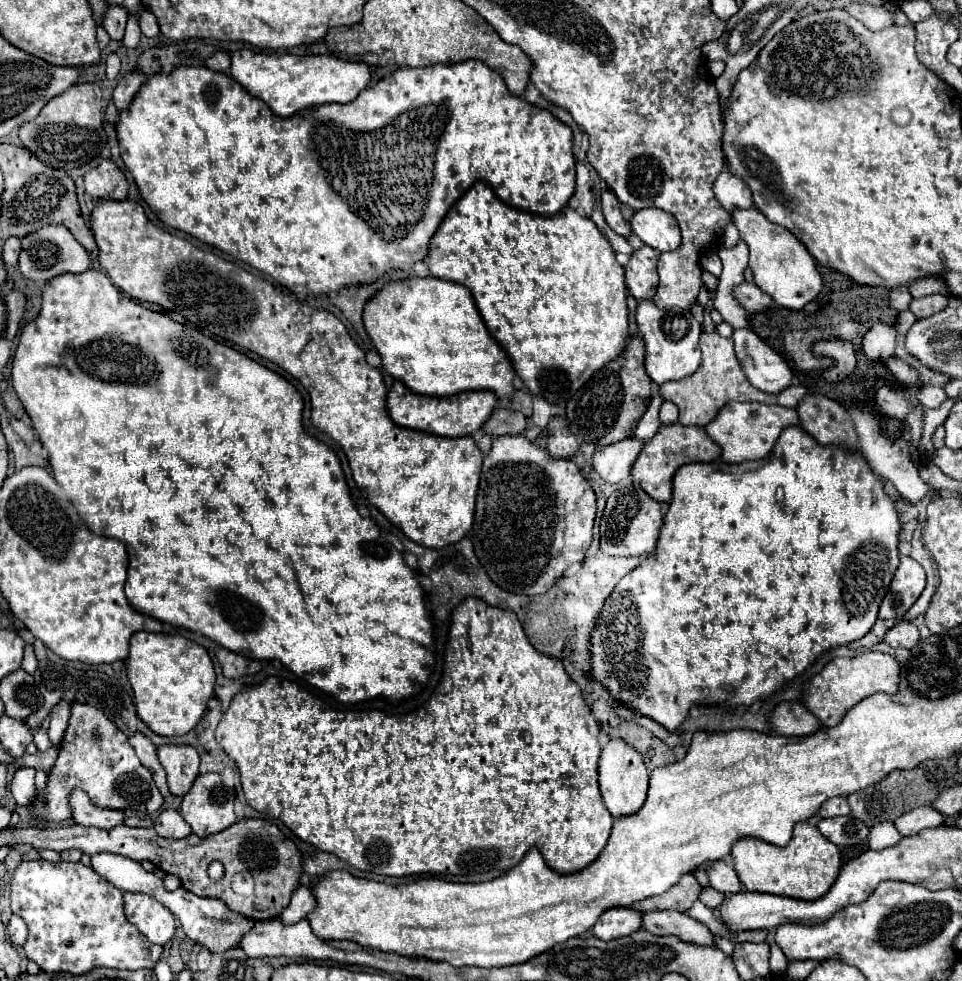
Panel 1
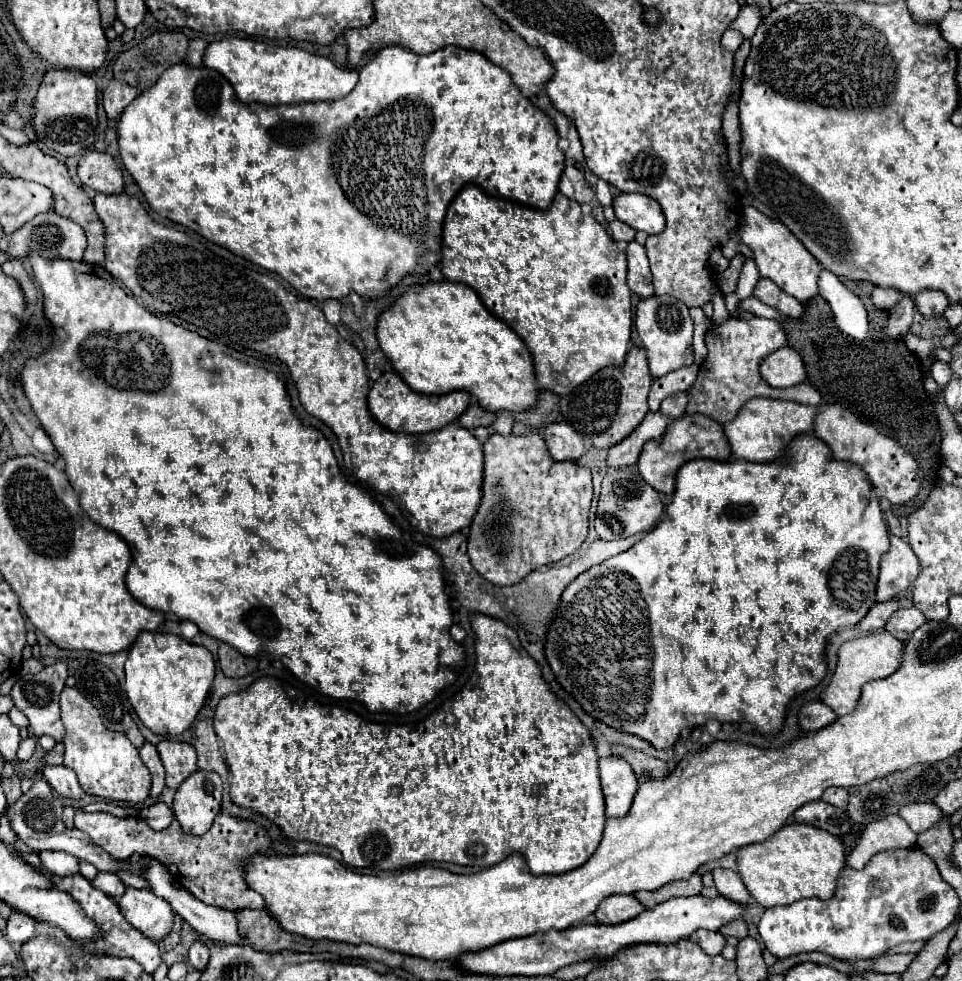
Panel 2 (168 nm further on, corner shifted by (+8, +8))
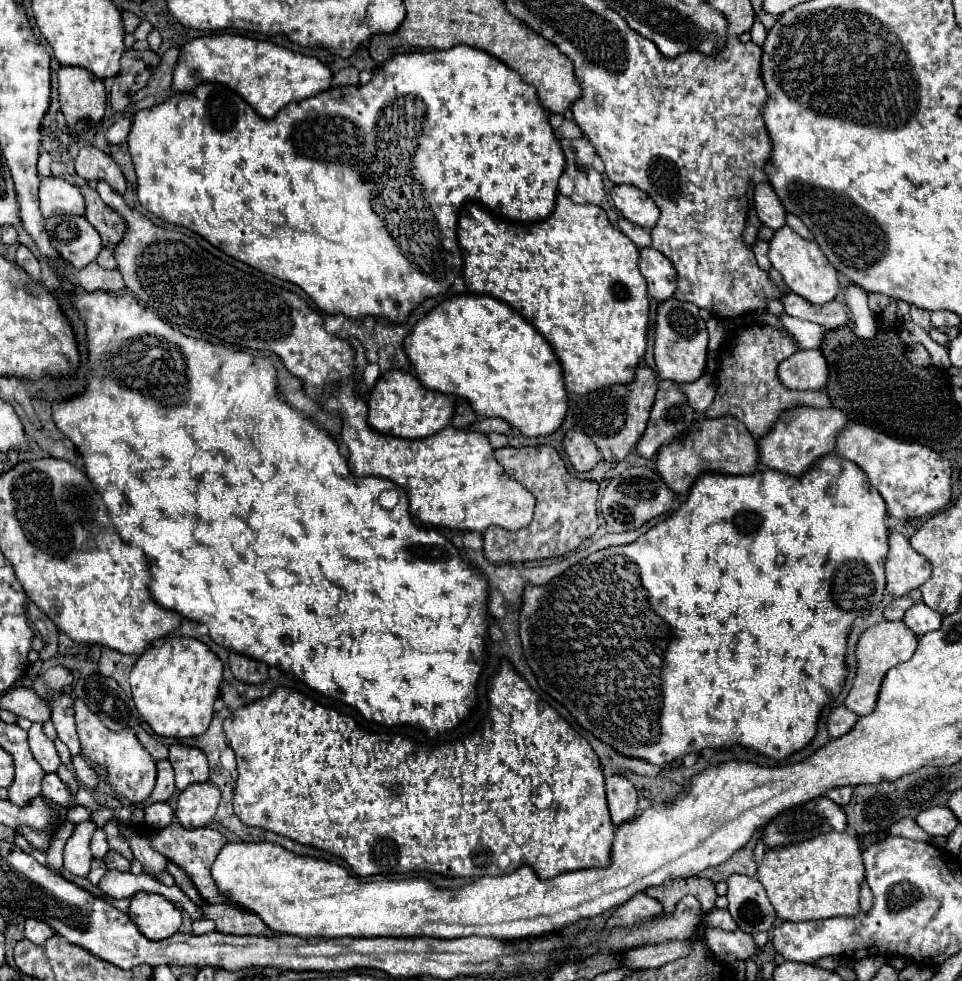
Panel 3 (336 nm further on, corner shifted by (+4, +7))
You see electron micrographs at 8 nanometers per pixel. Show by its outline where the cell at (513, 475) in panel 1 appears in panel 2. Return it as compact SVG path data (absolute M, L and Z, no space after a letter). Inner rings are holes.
M491 433L483 445L485 469L483 469L483 493L477 513L469 525L469 557L473 567L495 585L521 583L531 571L557 563L581 547L587 537L587 517L593 497L591 471L579 467L575 461L555 461L541 435L509 435Z

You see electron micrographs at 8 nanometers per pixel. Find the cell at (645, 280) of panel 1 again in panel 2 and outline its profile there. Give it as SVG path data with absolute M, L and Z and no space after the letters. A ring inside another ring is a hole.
M631 241L625 253L627 253L627 285L639 297L651 297L653 283L651 283L651 271L649 271L649 259L645 247L637 241Z

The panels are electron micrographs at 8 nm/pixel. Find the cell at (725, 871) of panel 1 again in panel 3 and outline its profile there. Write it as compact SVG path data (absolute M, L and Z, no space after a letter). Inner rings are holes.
M733 874L727 880L727 884L729 884L727 892L729 912L737 922L739 930L749 934L771 930L777 914L767 898L763 884L755 878L739 874Z

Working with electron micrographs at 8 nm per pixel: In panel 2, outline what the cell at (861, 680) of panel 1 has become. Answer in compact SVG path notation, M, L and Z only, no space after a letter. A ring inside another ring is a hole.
M875 633L861 639L845 641L837 651L837 667L829 681L829 687L825 687L825 691L821 693L821 701L827 707L831 707L837 717L847 715L849 711L855 709L861 695L861 687L865 683L875 679L885 679L895 673L895 669L901 663L901 653L903 653L903 643L889 633Z

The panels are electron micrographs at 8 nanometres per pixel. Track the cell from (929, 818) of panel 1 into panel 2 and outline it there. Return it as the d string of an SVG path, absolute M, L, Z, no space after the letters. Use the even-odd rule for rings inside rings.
M909 803L899 809L899 817L905 819L915 833L921 833L935 825L943 817L943 811L935 803Z

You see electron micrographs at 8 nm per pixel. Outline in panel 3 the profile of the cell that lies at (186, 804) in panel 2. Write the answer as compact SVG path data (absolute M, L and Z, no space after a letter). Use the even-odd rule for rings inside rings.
M191 784L191 788L181 792L175 816L183 828L203 828L213 820L219 800L221 792L215 784Z

